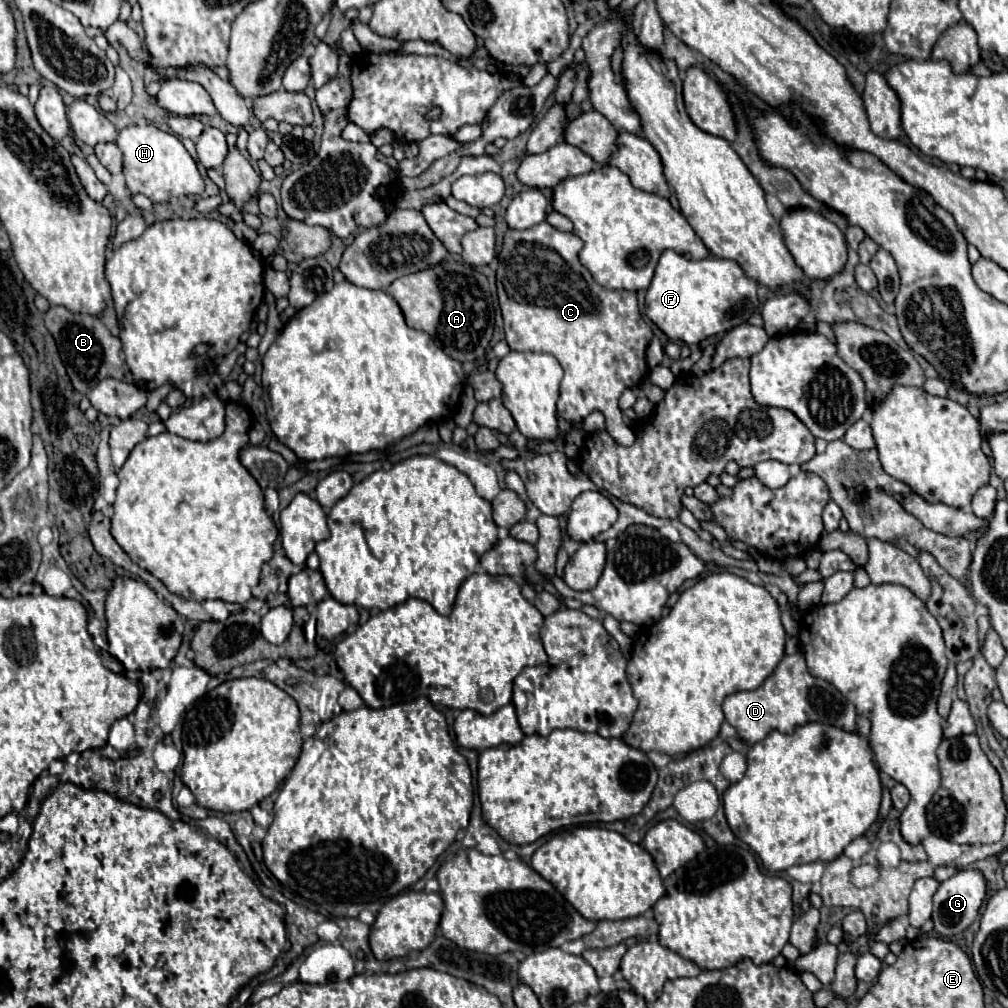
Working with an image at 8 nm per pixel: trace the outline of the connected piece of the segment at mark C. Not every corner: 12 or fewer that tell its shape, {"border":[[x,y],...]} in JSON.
{"border":[[548,221],[508,229],[498,303],[512,351],[564,369],[558,415],[602,411],[646,377],[634,291],[580,263]]}

